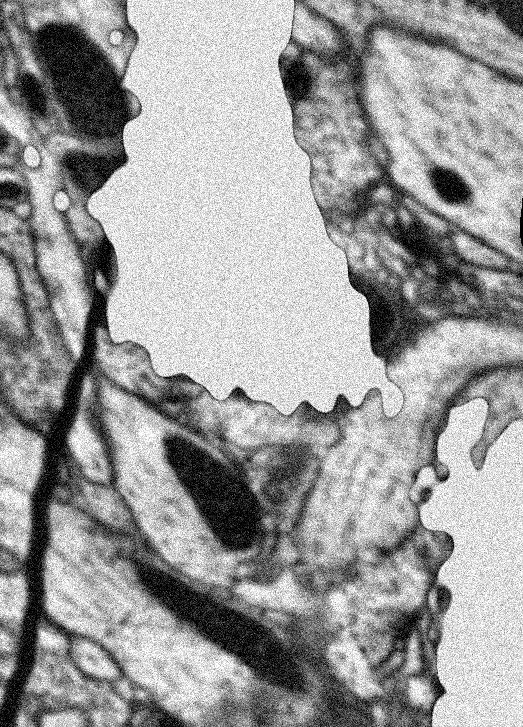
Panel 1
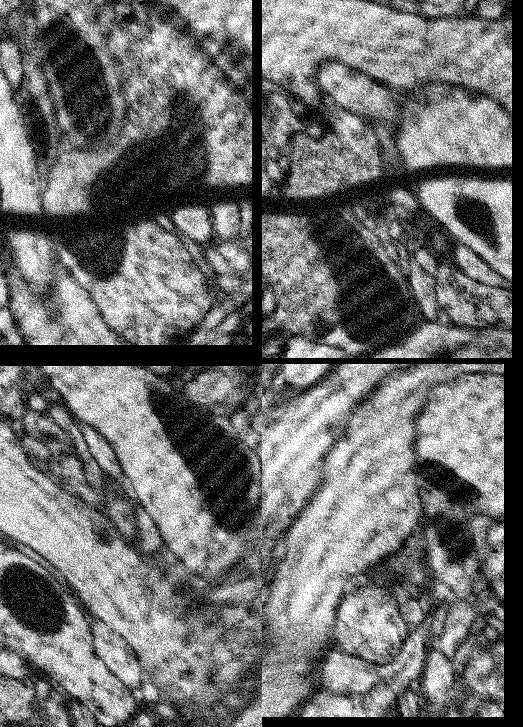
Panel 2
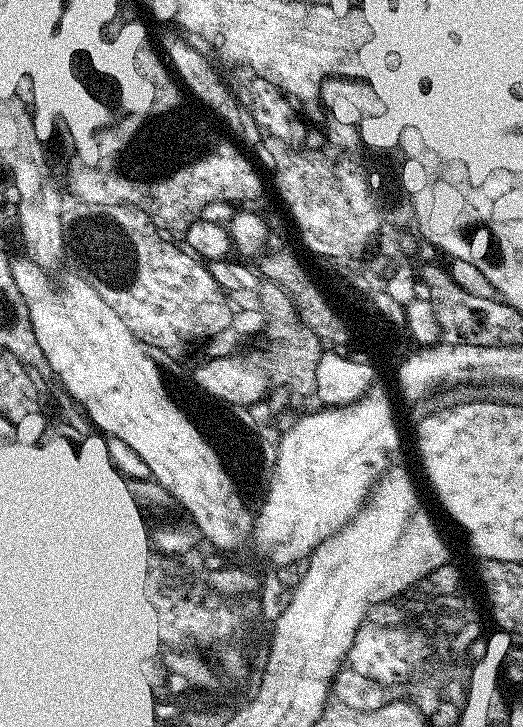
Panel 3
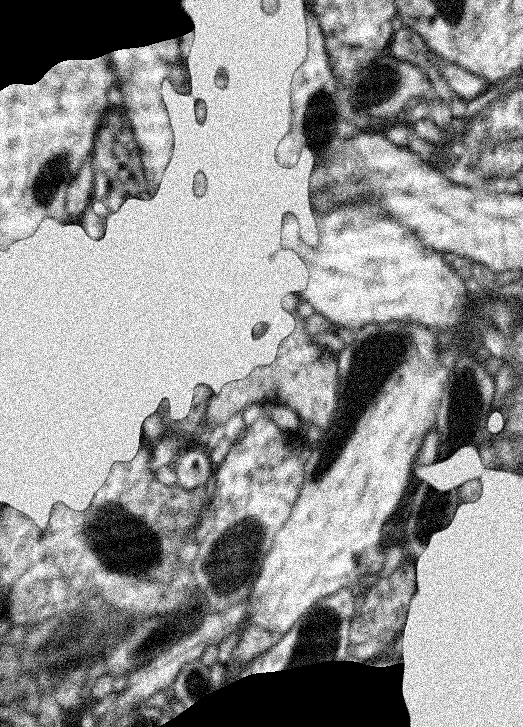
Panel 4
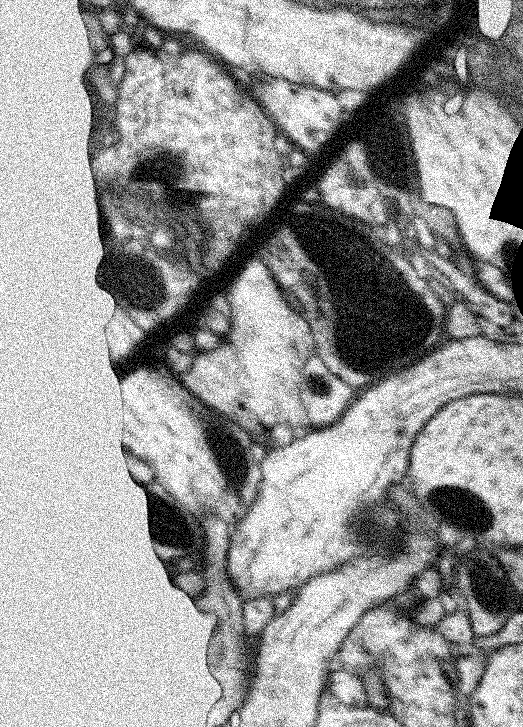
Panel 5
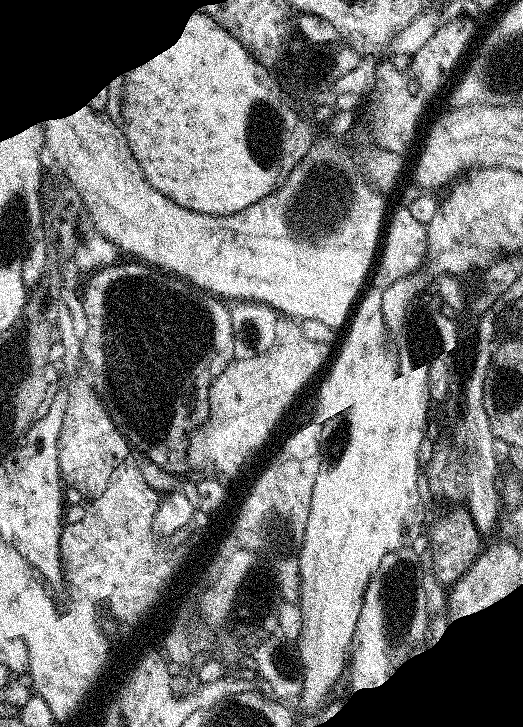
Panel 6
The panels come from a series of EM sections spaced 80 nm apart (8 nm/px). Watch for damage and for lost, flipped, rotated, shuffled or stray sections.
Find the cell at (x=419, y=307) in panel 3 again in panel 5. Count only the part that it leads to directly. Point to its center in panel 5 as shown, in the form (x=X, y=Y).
(x=460, y=320)

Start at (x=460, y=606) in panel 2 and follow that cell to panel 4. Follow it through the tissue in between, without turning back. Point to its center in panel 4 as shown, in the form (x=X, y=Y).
(x=467, y=86)

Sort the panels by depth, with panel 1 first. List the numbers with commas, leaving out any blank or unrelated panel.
1, 2, 3, 4, 5, 6

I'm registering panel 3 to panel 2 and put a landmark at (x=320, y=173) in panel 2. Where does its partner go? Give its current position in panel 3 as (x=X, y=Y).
(x=308, y=178)

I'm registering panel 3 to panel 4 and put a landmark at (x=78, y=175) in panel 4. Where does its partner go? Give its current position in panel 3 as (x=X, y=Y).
(x=485, y=282)

